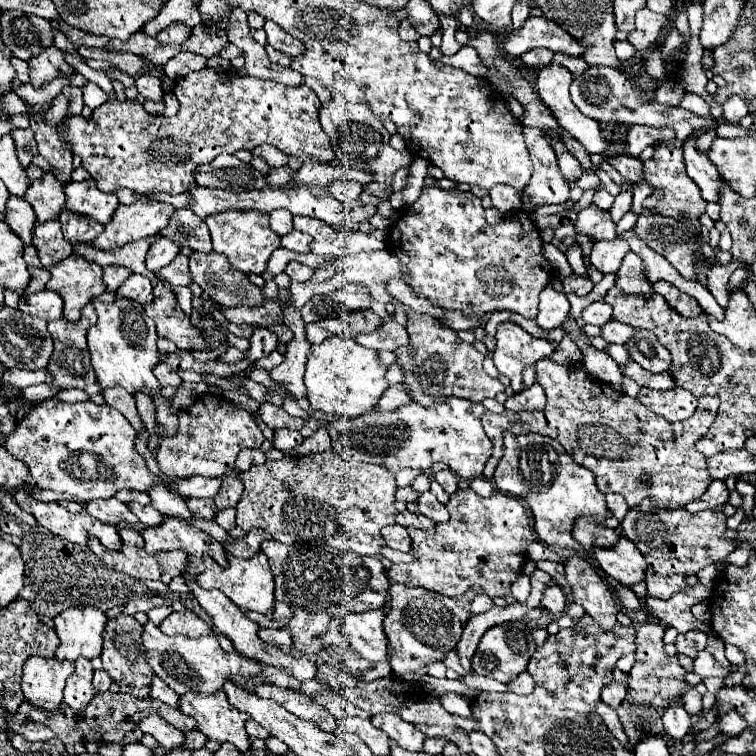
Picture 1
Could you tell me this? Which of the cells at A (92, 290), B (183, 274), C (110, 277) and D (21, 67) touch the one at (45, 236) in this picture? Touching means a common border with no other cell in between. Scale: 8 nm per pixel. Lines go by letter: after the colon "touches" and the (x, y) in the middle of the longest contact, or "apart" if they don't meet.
A: touches (60, 261)
B: apart
C: apart
D: apart

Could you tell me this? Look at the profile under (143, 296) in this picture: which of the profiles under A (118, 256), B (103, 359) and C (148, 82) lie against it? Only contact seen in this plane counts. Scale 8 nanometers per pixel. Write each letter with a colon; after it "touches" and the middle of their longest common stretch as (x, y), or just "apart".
A: touches (145, 277)
B: touches (131, 299)
C: apart

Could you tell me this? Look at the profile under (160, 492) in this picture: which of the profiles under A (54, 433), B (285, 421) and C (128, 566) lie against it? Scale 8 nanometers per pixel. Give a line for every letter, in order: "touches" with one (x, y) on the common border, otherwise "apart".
A: touches (152, 484)
B: apart
C: apart

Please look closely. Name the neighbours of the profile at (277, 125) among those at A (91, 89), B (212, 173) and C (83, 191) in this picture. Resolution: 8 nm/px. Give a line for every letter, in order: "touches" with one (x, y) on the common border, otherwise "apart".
A: touches (103, 103)
B: touches (208, 163)
C: touches (99, 188)

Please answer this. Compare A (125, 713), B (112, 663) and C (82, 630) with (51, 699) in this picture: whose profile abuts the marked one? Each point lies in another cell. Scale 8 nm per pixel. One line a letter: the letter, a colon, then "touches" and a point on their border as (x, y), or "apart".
A: touches (40, 708)
B: apart
C: touches (64, 660)

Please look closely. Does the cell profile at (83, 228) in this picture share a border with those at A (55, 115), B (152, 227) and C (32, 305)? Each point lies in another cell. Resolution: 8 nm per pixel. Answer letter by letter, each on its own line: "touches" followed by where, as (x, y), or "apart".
A: apart
B: touches (98, 235)
C: apart

